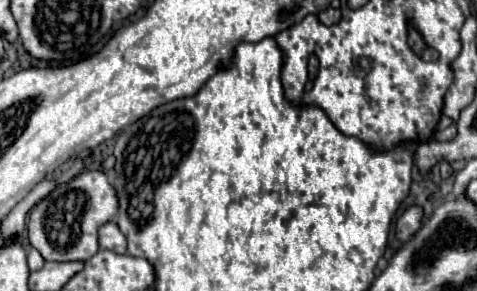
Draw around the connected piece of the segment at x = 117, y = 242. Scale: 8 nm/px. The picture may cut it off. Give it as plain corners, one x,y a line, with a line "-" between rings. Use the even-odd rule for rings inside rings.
108,222
100,228
100,248
126,254
126,236
120,232
116,222

